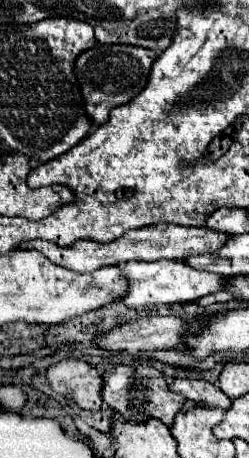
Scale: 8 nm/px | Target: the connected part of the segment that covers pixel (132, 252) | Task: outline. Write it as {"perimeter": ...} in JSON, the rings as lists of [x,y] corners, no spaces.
{"perimeter":[[[159,223],[159,225],[141,227],[141,229],[129,229],[125,231],[121,239],[115,239],[113,243],[97,243],[97,241],[81,239],[73,243],[73,247],[57,247],[55,243],[33,239],[33,241],[27,241],[21,249],[35,249],[61,267],[89,273],[89,271],[95,271],[97,267],[117,265],[117,263],[127,263],[127,261],[185,259],[185,255],[199,255],[199,253],[215,251],[225,239],[227,239],[225,235],[217,235],[217,231],[209,231],[207,227],[181,227],[181,225],[171,225],[171,223]]]}

